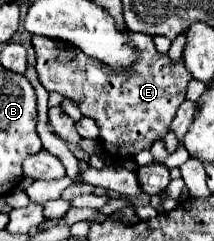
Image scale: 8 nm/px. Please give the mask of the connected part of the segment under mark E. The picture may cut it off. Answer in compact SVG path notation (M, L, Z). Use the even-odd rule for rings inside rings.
M129 33L129 39L137 43L137 51L141 51L141 63L137 63L129 75L113 75L95 59L81 55L77 47L53 43L53 39L41 39L41 35L33 35L41 85L47 91L57 91L75 101L81 113L99 125L103 151L113 159L135 157L141 149L151 149L155 141L163 139L179 105L185 101L185 89L191 81L185 65L173 65L167 55L155 49L155 43L149 35Z

